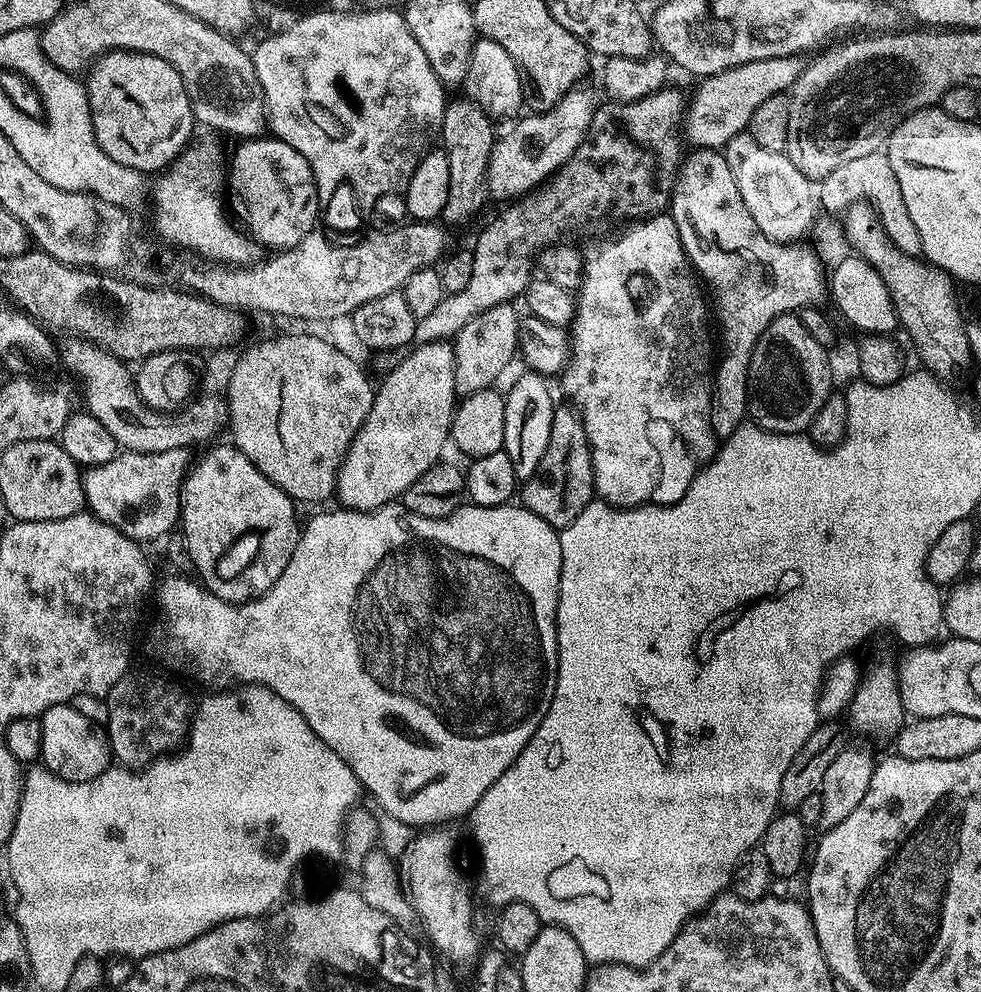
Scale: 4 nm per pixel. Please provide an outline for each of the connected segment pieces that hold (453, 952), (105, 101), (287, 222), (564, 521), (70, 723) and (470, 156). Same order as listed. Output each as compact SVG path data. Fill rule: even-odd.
M436 830L425 832L428 833L418 837L405 850L404 861L401 859L398 864L408 897L422 918L427 939L432 939L433 946L440 954L453 961L464 960L472 955L475 957L478 949L476 932L472 929L472 896L468 893L463 874L456 869L452 840L448 836L439 836Z
M106 52L87 69L86 87L94 138L118 166L145 174L167 169L189 147L194 121L178 70L145 52Z
M257 138L244 140L236 148L236 153L230 156L230 173L228 184L230 192L240 199L244 207L244 220L248 223L247 231L263 245L269 244L272 250L283 250L298 246L306 234L310 234L318 224L318 201L316 198L316 183L310 170L310 162L294 150L286 142L275 138Z
M557 407L554 422L550 426L550 442L546 442L546 452L538 462L536 472L523 481L518 488L518 500L529 508L538 518L557 530L570 526L587 504L593 503L592 452L580 417L569 407Z
M71 703L55 704L39 717L42 726L42 750L40 760L43 767L66 782L90 782L98 778L113 763L112 747L108 745L107 731L101 725L82 718Z
M467 98L460 100L449 99L444 106L444 121L440 127L439 139L442 143L442 149L449 158L449 193L446 194L446 204L442 213L442 220L445 225L448 224L468 224L472 216L480 212L480 207L486 201L486 175L488 173L488 158L492 153L494 135L492 136L492 126L490 118L481 111L474 101Z

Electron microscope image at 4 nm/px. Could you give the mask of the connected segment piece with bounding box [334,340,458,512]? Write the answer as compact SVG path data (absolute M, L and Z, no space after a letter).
M436 340L433 344L422 344L413 347L407 355L408 354L409 356L406 357L381 384L378 384L378 387L375 389L376 397L372 403L370 414L364 419L358 431L356 431L356 436L352 440L352 445L348 447L348 452L343 460L340 461L340 469L336 474L334 496L335 499L338 498L344 503L341 505L343 505L345 509L354 512L372 512L375 508L380 508L384 504L399 501L410 486L410 482L418 482L418 478L422 478L422 474L426 474L426 470L430 470L437 464L441 457L443 457L440 455L444 452L444 443L446 445L449 443L452 430L452 413L458 403L456 387L454 386L454 356L452 354L452 344L443 340Z

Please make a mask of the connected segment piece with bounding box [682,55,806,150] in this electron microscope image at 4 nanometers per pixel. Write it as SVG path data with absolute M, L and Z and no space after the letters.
M803 55L782 58L762 58L758 62L746 62L730 70L722 70L713 76L703 77L696 93L686 104L682 116L684 136L696 148L723 149L735 135L747 129L754 110L766 102L766 98L787 93L796 79L804 73Z

